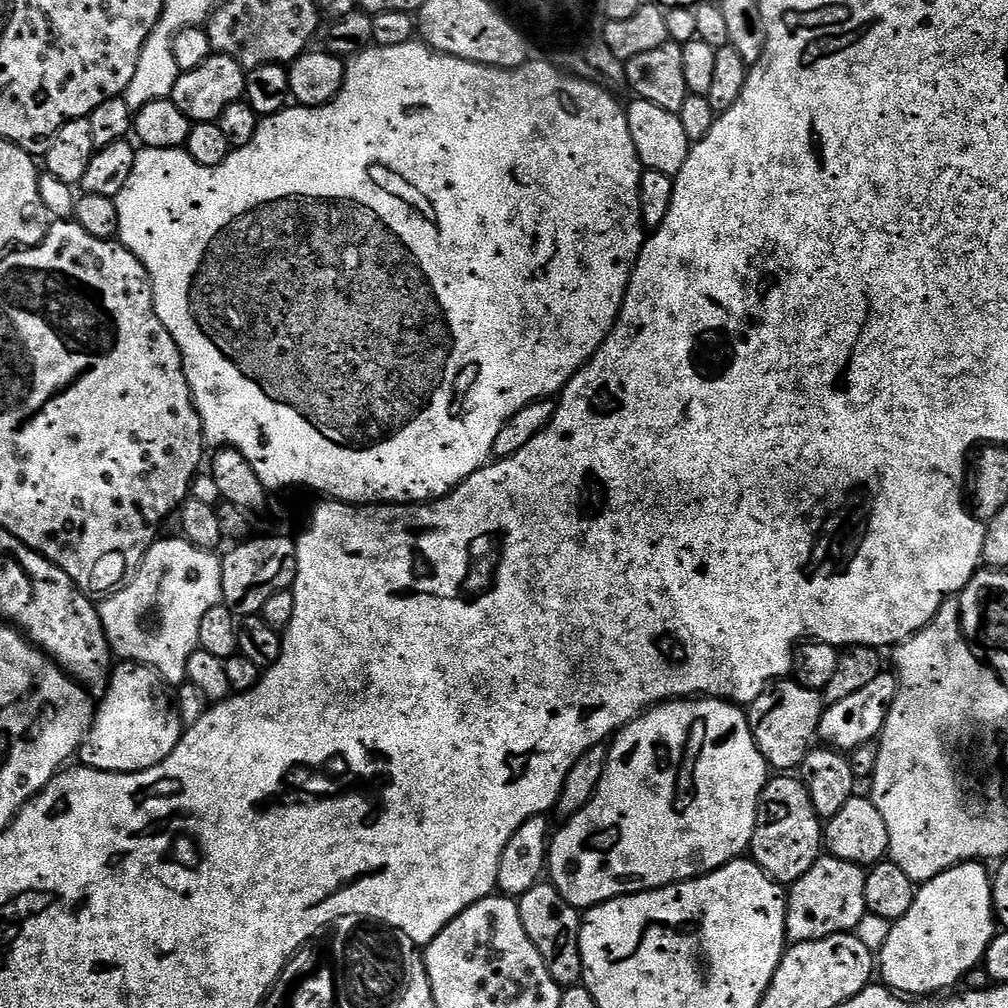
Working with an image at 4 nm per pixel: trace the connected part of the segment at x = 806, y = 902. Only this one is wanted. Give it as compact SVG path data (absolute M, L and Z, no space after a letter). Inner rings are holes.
M821 855L819 860L787 889L786 934L792 944L818 942L839 932L855 933L858 922L868 911L866 872L861 865Z

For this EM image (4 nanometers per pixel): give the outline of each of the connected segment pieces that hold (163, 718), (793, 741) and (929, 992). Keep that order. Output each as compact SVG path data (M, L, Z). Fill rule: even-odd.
M133 660L117 663L110 673L108 687L104 689L96 706L96 717L90 730L80 743L78 760L83 767L103 772L141 772L158 766L178 746L182 735L182 721L174 692L163 676L149 664L135 664Z
M785 678L769 684L755 702L747 705L746 715L754 742L762 758L777 773L788 774L799 769L818 740L820 719L825 710L824 697L819 692Z
M965 862L963 864L956 864L952 868L948 868L942 874L938 874L934 878L923 881L916 889L916 897L914 898L914 906L910 906L910 910L906 910L906 914L902 914L900 920L893 923L890 930L890 938L886 938L886 946L882 946L882 950L878 953L878 972L882 977L883 983L891 988L897 994L903 994L908 998L932 998L937 994L947 993L957 983L958 985L963 981L965 974L968 971L981 967L984 963L984 955L990 946L990 942L996 937L998 931L998 921L996 919L996 912L992 909L992 876L990 875L983 863L980 862Z

